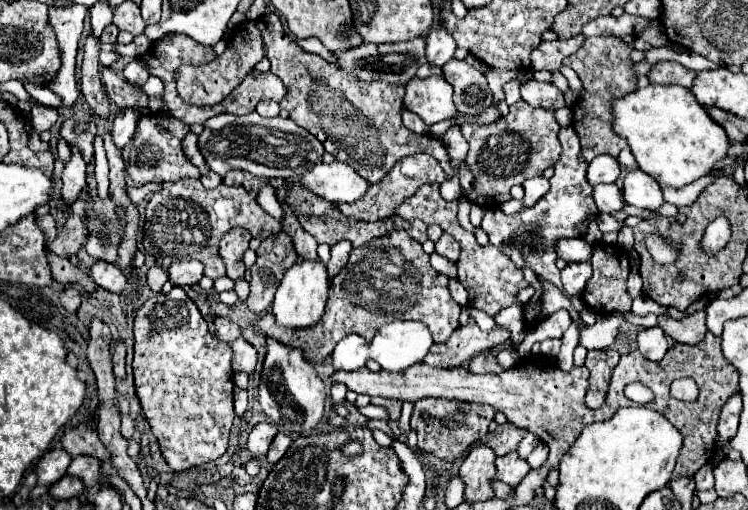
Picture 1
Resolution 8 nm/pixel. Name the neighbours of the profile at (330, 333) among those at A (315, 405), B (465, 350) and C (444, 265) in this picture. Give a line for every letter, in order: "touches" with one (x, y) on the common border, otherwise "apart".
A: touches (291, 348)
B: touches (447, 337)
C: touches (436, 270)

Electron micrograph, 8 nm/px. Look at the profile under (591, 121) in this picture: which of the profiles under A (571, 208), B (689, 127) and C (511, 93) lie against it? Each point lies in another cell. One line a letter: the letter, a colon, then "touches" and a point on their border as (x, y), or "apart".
A: touches (579, 144)
B: touches (612, 117)
C: apart

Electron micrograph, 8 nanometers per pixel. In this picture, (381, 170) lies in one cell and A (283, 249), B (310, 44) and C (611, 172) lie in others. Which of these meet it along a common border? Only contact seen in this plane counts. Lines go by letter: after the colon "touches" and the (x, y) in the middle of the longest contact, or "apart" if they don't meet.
A: apart
B: touches (313, 53)
C: apart

